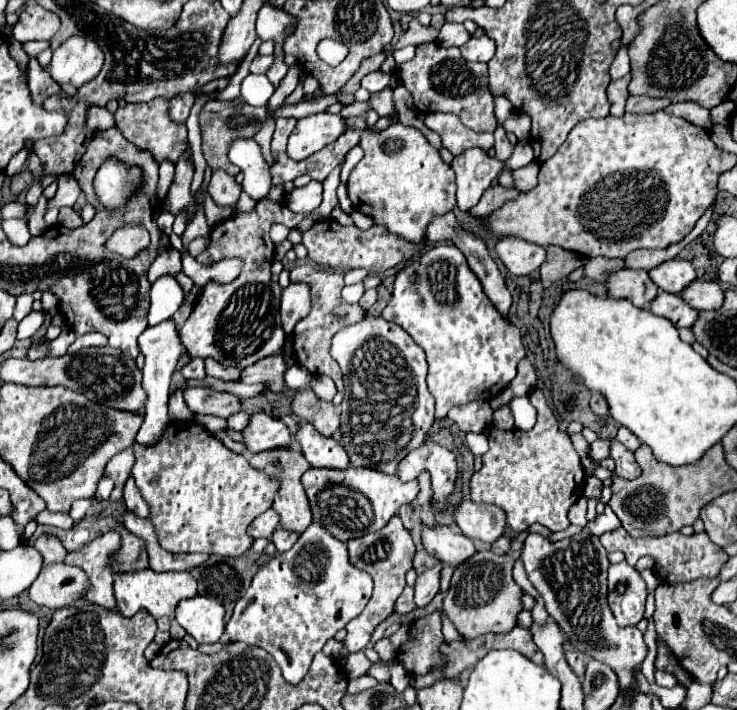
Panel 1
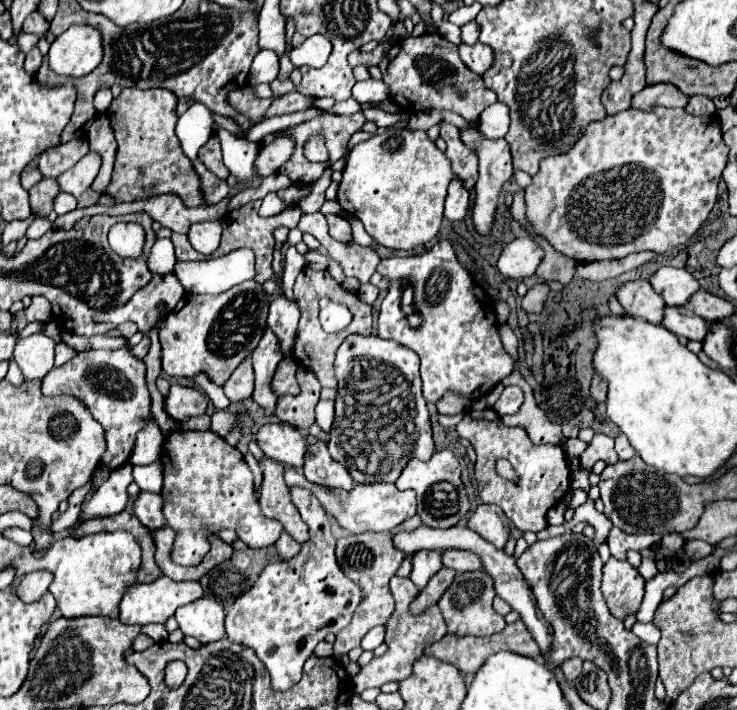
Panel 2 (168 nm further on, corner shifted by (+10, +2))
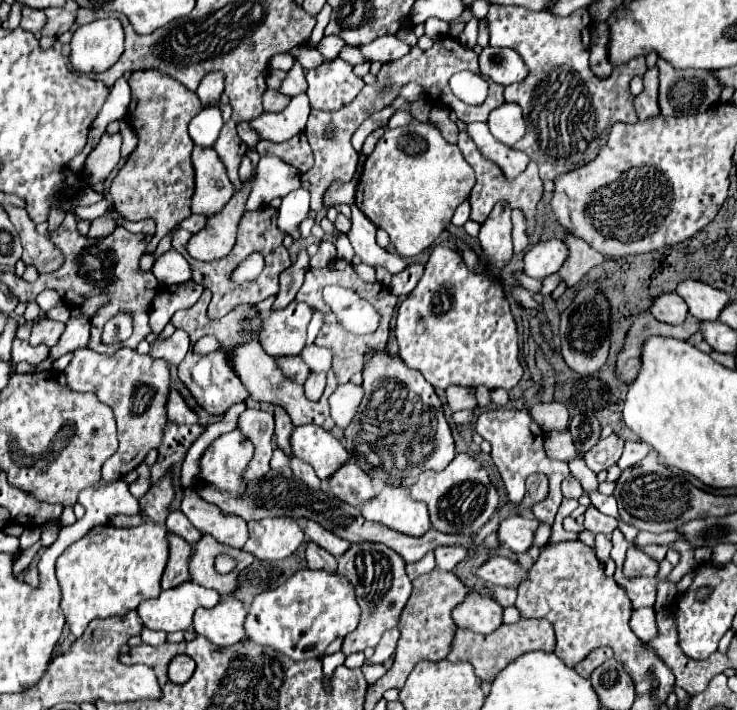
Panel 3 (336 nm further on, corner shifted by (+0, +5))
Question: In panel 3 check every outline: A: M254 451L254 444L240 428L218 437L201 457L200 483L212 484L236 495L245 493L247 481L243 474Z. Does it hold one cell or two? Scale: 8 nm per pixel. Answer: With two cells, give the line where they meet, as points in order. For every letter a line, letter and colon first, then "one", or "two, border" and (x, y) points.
A: one

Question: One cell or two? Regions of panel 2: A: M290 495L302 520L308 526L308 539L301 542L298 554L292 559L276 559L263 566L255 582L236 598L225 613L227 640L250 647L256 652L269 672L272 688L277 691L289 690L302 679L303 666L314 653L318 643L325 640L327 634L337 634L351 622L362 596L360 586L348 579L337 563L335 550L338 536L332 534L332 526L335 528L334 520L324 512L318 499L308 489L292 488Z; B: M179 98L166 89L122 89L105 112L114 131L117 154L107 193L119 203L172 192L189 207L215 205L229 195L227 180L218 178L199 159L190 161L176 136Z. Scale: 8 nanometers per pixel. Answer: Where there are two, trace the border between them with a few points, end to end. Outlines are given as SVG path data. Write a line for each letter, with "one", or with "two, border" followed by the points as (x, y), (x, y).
A: one
B: two, border (193, 161), (193, 168), (199, 176), (201, 191), (207, 203)

